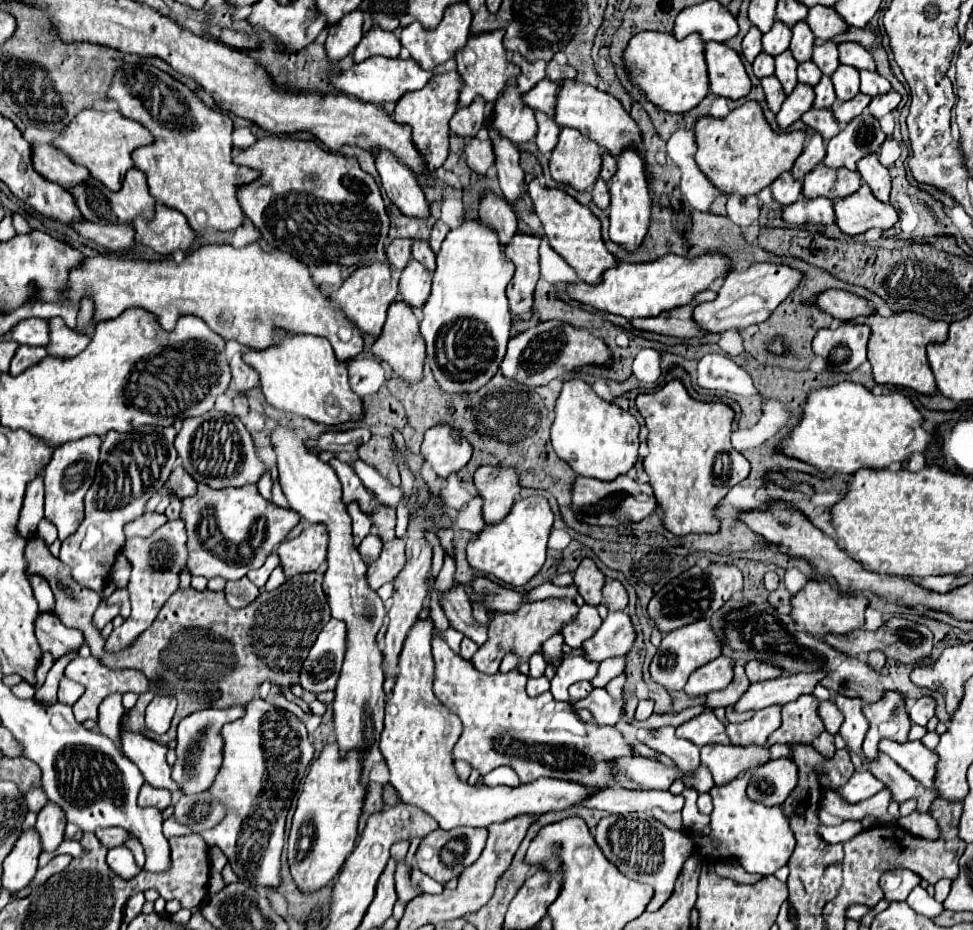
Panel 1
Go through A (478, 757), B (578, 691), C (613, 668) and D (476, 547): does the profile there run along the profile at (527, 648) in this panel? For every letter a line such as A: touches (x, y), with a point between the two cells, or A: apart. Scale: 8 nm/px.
A: touches (480, 672)
B: apart
C: apart
D: apart

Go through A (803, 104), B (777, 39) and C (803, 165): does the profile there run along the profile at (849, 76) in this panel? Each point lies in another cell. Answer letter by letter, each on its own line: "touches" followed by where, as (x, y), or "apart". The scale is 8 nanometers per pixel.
A: apart
B: apart
C: apart

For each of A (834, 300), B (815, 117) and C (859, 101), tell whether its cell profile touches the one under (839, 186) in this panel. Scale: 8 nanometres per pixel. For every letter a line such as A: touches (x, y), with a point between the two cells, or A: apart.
A: apart
B: apart
C: apart

